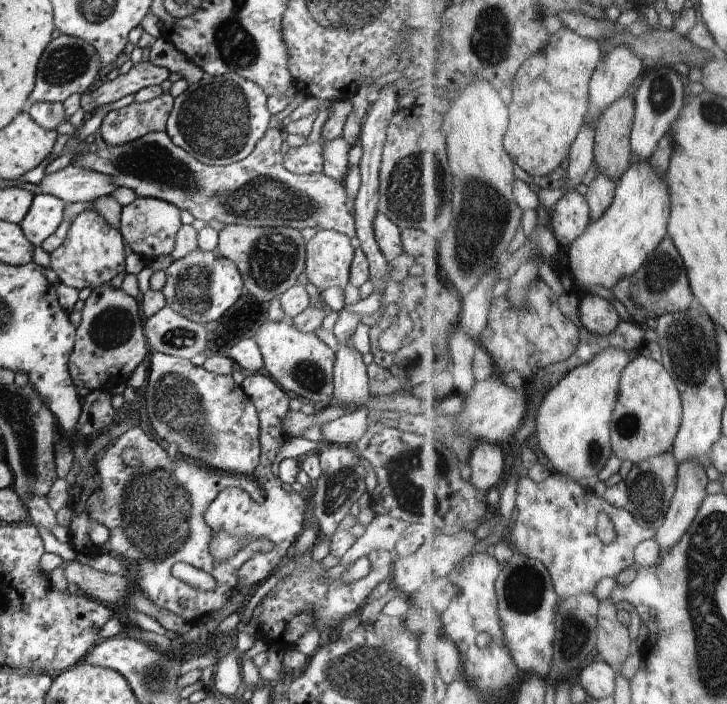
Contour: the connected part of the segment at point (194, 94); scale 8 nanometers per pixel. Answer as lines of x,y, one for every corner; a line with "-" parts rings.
204,73
198,82
189,84
187,91
174,99
173,109
165,132
176,146
180,146
182,150
186,150
188,154
204,164
228,165
238,162
254,150
258,140
268,130
271,114
266,107
266,99
267,93
265,90
262,90
254,81
248,80
239,74
228,73
213,77

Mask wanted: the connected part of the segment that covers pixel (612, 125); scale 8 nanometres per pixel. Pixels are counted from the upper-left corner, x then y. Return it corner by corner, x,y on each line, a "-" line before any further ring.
634,90
632,96
624,96
614,106
605,110
605,113
602,115
602,122
600,122
600,128
598,128
596,166
599,175
606,174
612,180
620,181
632,168
634,162
632,135
638,110
638,101
635,96
636,93

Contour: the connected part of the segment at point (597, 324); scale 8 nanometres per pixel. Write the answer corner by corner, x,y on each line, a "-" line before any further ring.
587,294
582,298
582,316
578,317
578,322
586,326
594,334
612,334
623,322
618,308
601,295

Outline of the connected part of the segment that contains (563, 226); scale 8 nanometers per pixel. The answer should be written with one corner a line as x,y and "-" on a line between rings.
569,190
553,209
552,227
564,246
572,246
590,230
593,206
587,195

